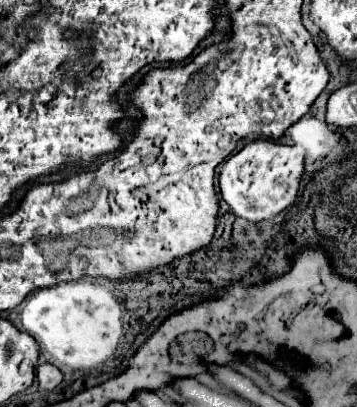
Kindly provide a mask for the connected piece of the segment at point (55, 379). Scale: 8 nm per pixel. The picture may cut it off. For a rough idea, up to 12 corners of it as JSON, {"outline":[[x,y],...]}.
{"outline":[[52,364],[36,370],[40,388],[54,390],[62,382],[62,372]]}

